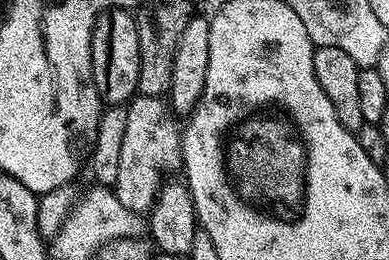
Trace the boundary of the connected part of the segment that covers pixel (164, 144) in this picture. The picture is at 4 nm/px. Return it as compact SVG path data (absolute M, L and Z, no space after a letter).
M136 94L127 107L125 145L121 145L121 161L113 188L117 198L129 210L150 212L170 171L178 172L183 165L181 127L170 106L162 98Z

